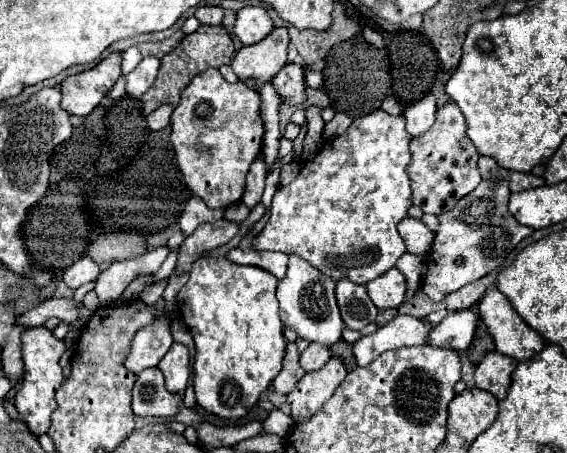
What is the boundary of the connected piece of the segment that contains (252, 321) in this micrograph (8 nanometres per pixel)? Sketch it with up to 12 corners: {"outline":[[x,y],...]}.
{"outline":[[223,256],[177,306],[197,404],[243,418],[281,372],[275,286]]}

